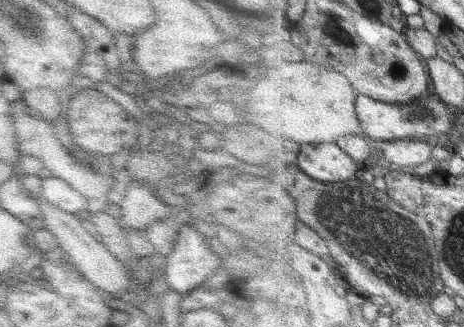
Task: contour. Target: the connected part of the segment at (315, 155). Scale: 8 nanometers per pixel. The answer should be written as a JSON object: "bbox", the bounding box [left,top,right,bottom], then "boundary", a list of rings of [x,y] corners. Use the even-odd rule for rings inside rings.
{"bbox":[296,143,365,183],"boundary":[[[336,143],[303,144],[296,164],[311,178],[324,183],[339,183],[357,178],[365,164],[357,162]]]}

